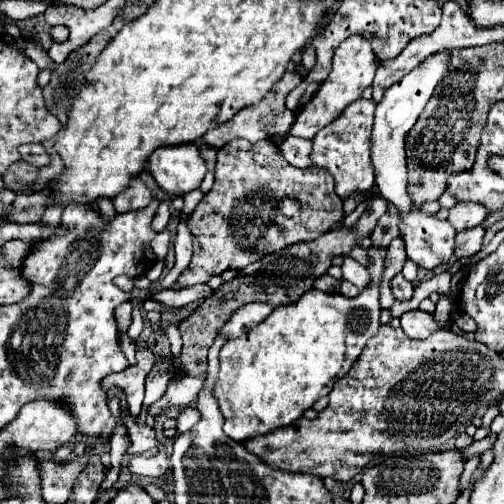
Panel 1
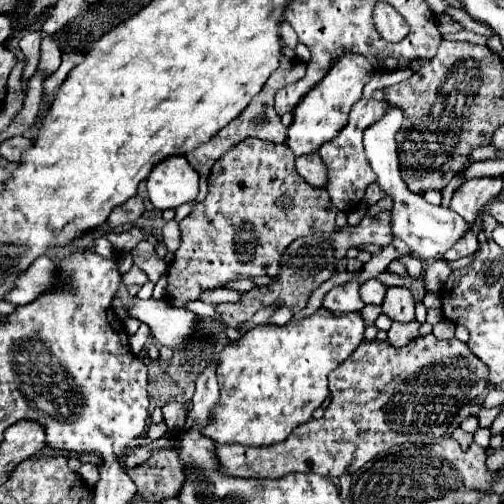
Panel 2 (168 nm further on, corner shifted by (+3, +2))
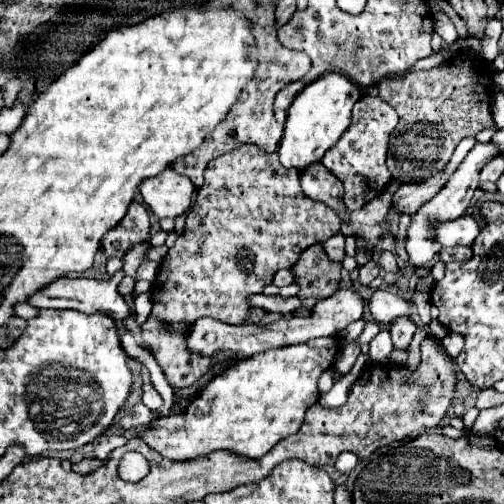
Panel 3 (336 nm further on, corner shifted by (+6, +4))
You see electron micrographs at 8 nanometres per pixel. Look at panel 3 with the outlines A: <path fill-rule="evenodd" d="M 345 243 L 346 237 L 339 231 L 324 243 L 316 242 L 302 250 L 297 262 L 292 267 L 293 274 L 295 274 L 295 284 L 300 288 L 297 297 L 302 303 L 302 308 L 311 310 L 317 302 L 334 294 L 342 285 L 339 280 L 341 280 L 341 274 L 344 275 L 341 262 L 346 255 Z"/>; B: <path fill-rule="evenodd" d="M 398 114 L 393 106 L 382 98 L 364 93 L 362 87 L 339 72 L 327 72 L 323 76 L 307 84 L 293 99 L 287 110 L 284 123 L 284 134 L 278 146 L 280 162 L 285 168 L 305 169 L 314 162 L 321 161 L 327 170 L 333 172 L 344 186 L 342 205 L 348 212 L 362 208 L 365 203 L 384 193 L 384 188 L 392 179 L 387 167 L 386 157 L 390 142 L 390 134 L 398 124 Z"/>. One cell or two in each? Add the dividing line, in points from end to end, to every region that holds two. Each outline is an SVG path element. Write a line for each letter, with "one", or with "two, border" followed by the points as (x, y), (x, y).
A: two, border (324, 243), (323, 249), (325, 253), (331, 259), (340, 263)
B: two, border (363, 92), (351, 108), (348, 126), (320, 160)

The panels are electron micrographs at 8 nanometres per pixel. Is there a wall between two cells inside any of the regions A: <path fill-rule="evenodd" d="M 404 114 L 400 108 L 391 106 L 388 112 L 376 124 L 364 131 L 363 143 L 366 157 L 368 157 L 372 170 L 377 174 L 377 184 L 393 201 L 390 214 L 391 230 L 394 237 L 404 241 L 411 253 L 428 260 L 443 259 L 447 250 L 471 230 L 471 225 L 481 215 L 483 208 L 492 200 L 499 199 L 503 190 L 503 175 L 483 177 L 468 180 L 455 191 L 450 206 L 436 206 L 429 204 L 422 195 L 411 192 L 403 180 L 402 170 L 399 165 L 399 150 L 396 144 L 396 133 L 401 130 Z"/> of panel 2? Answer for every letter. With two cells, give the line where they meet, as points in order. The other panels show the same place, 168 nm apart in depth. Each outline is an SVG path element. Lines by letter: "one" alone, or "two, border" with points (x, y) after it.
A: two, border (448, 207), (453, 209), (470, 225)

